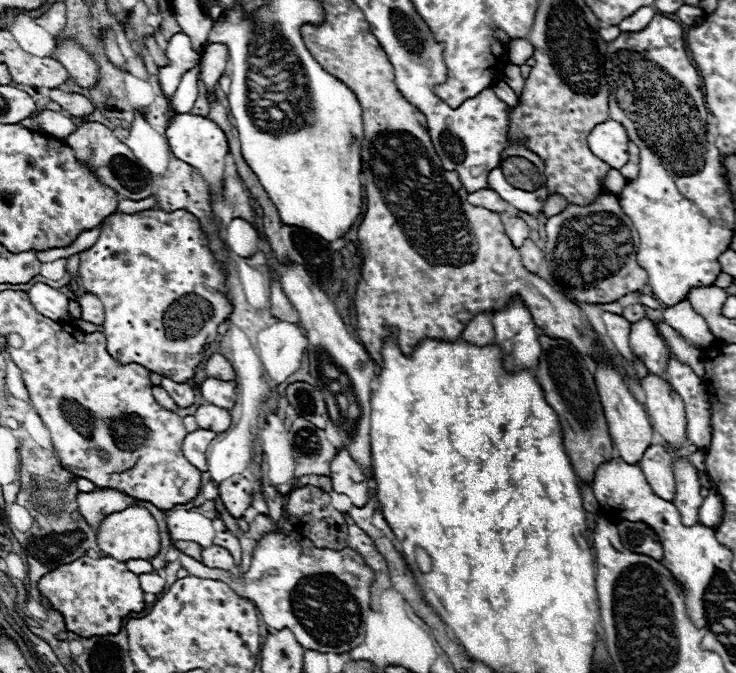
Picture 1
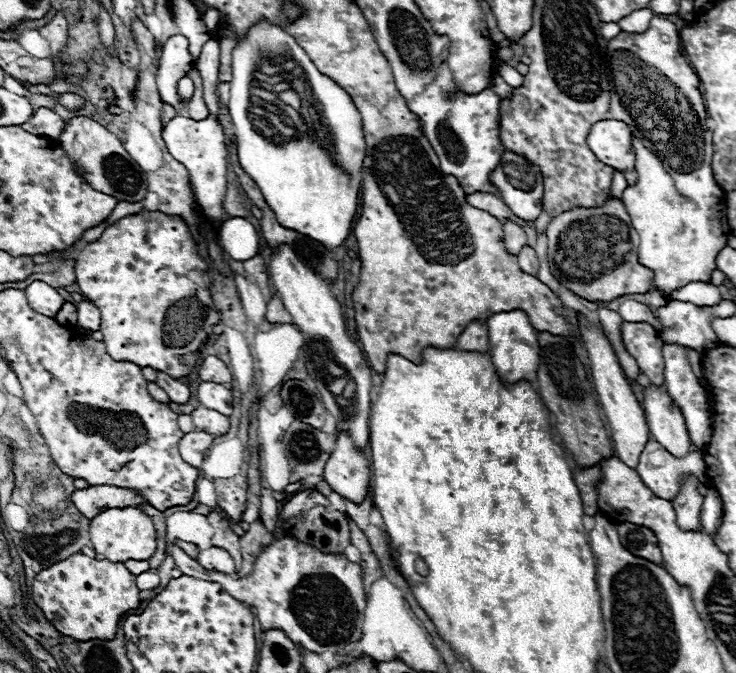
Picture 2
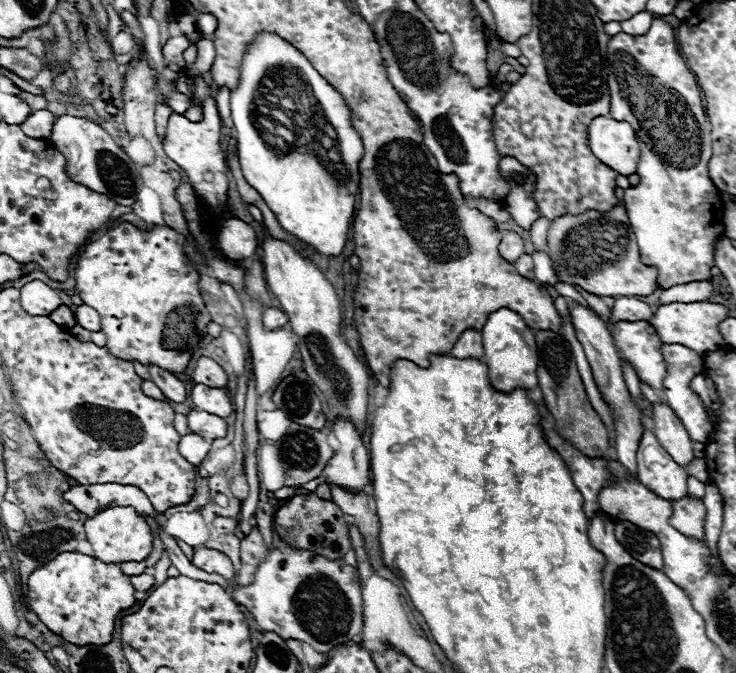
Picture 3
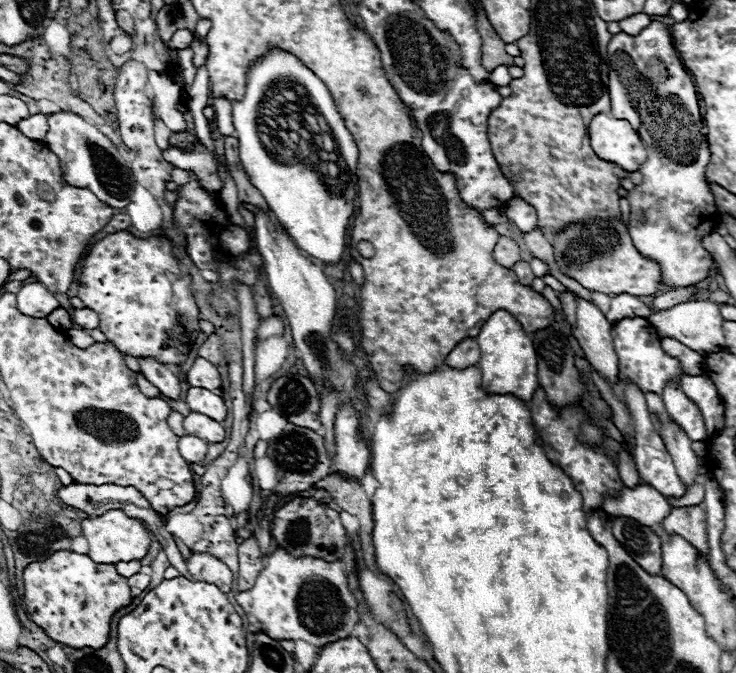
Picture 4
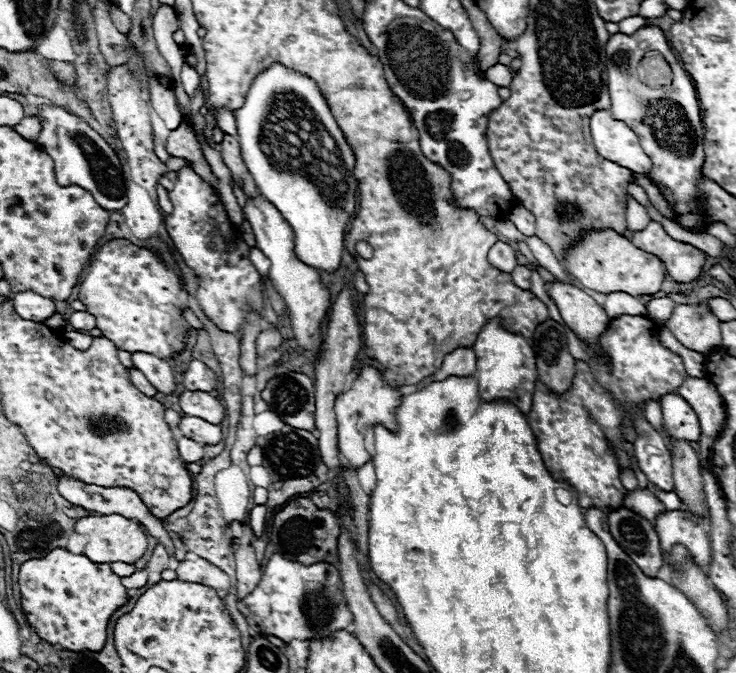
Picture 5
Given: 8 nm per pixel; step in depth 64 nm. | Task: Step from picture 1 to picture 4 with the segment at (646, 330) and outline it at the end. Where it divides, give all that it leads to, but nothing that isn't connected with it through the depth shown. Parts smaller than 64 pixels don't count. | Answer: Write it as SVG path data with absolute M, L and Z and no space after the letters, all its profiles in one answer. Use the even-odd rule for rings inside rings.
M622 318L612 328L612 342L614 352L618 356L620 364L620 382L632 382L636 384L644 394L654 392L662 394L668 380L680 376L680 362L672 356L668 356L660 346L660 336L656 328L646 318Z

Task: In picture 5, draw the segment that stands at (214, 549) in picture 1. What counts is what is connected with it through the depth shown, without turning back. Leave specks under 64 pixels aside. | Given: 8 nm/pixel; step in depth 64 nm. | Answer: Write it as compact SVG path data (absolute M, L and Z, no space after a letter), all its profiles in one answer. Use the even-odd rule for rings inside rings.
M198 556L178 562L174 572L176 572L176 580L196 580L198 584L208 584L210 588L216 588L216 594L220 598L226 598L230 590L228 576Z

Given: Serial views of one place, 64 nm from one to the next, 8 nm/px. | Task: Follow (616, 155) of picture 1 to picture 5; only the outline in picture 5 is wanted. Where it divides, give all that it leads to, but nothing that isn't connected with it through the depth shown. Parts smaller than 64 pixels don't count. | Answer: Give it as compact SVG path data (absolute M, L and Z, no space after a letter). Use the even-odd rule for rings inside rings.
M596 110L590 118L590 132L600 156L648 176L652 162L644 154L638 136L622 120L612 118L608 110Z

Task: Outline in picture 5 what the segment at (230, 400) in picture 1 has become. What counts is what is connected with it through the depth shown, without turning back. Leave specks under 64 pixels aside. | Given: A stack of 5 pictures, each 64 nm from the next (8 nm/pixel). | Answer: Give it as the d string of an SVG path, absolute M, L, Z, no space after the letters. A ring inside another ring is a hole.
M182 392L178 404L186 416L200 416L210 424L220 424L224 418L224 406L208 392Z

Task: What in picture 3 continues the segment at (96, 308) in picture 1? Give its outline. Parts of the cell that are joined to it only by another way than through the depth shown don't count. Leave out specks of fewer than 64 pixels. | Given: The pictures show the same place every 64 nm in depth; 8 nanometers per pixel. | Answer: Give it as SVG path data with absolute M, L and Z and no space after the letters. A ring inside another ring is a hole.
M86 304L74 308L74 318L76 318L76 324L80 324L82 328L86 328L90 332L100 330L100 314L94 308L86 306Z

